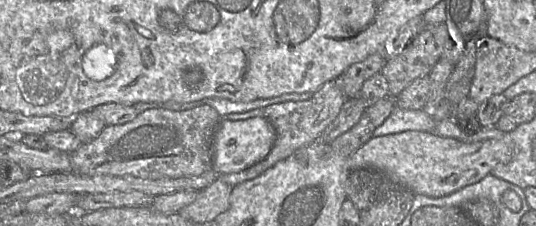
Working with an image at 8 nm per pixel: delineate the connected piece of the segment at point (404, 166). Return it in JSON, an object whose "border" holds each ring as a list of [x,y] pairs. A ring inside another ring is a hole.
{"border":[[[405,131],[372,137],[348,158],[348,166],[350,172],[361,168],[377,170],[415,195],[440,198],[479,182],[512,158],[513,148],[499,140],[465,143],[434,132]]]}

